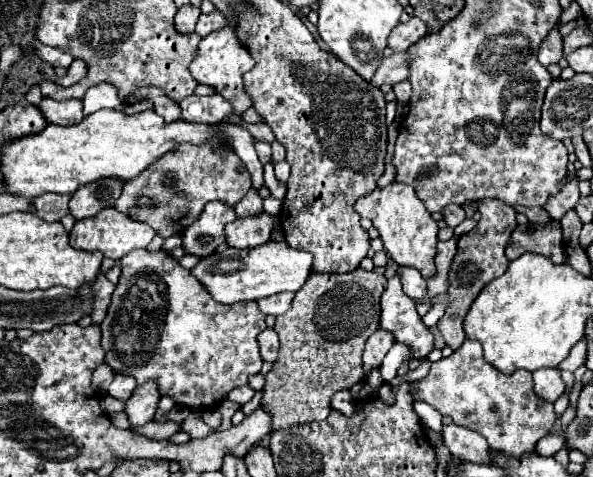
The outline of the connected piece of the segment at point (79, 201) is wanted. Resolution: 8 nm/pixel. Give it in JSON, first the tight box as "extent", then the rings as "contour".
{"extent":[70,179,122,221],"contour":[[[100,179],[96,183],[88,183],[84,187],[78,189],[76,195],[72,195],[70,199],[70,213],[76,221],[80,219],[88,219],[94,217],[96,213],[100,213],[106,207],[112,207],[114,201],[120,197],[122,193],[122,181],[118,179]]]}

